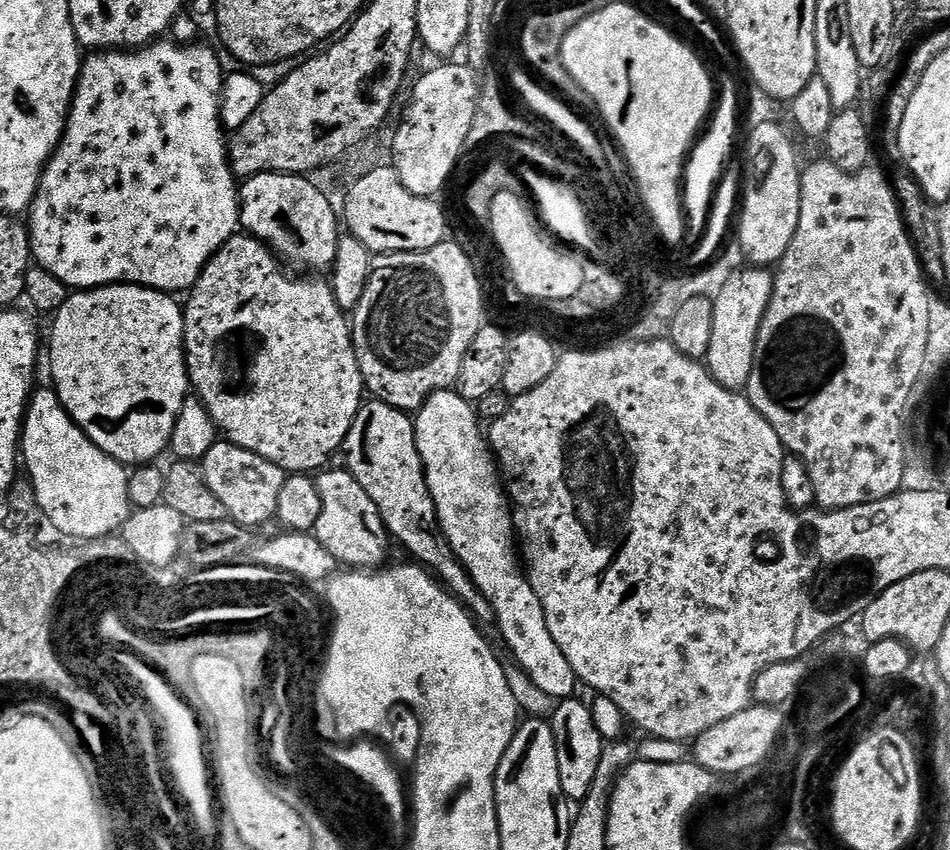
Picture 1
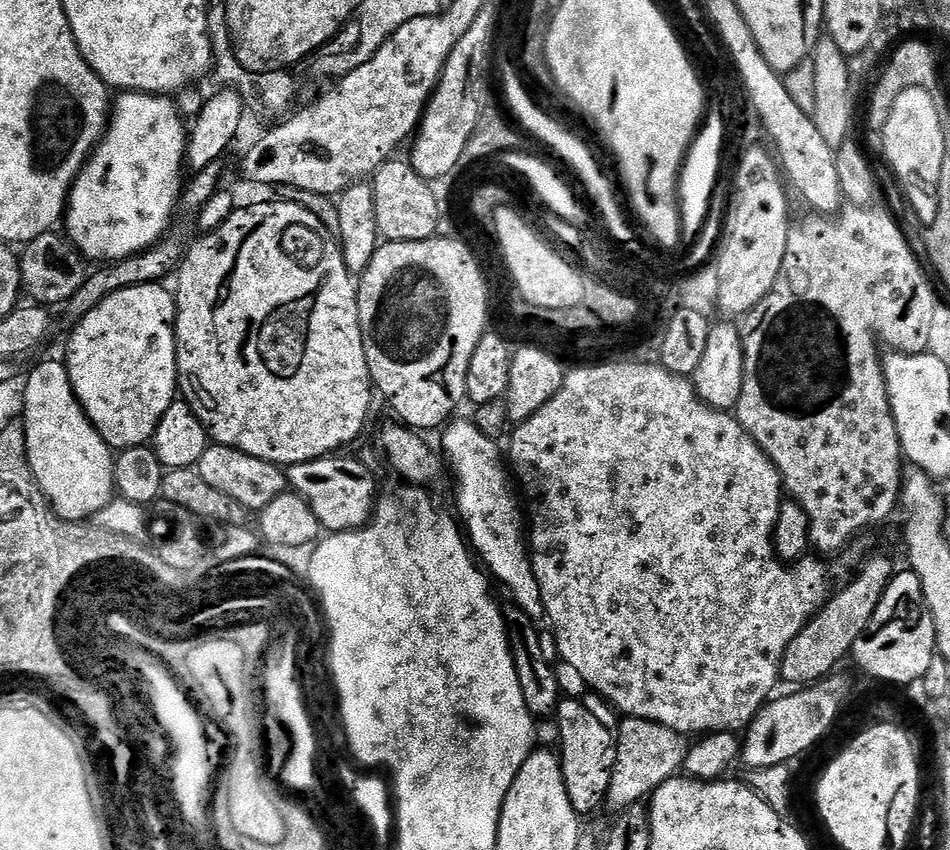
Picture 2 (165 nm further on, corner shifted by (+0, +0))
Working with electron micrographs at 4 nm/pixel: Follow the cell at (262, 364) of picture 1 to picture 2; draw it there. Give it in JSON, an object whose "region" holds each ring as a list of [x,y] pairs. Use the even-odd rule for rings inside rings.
{"region":[[[268,200],[265,204],[248,204],[245,208],[233,207],[217,228],[205,231],[201,240],[193,239],[187,245],[184,260],[175,273],[176,288],[176,379],[179,395],[194,410],[194,414],[208,431],[215,443],[242,450],[254,458],[262,458],[271,464],[287,466],[311,460],[331,457],[339,448],[347,446],[360,436],[368,411],[372,408],[374,385],[370,378],[370,366],[366,362],[366,350],[362,342],[362,326],[358,314],[358,284],[354,273],[346,266],[339,250],[325,250],[318,266],[303,268],[282,252],[281,236],[290,226],[304,224],[319,229],[320,220],[304,204],[292,200]]]}

